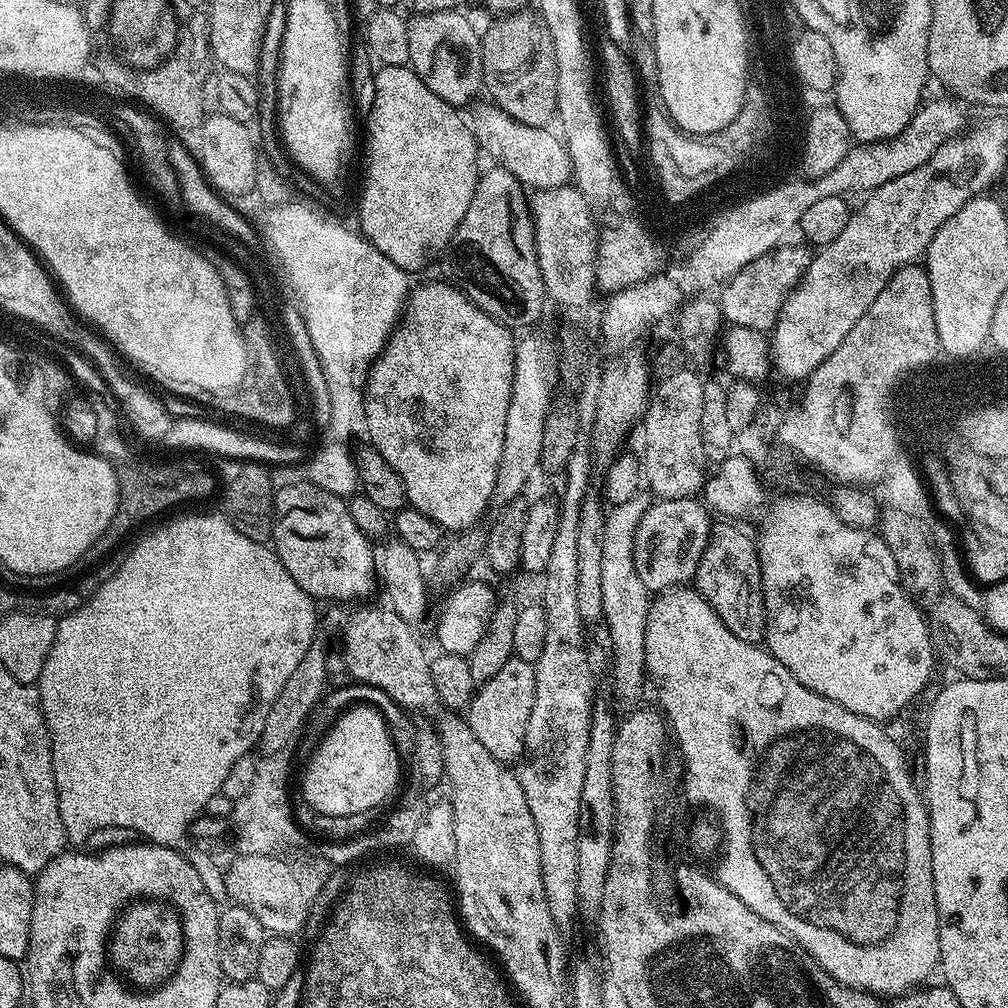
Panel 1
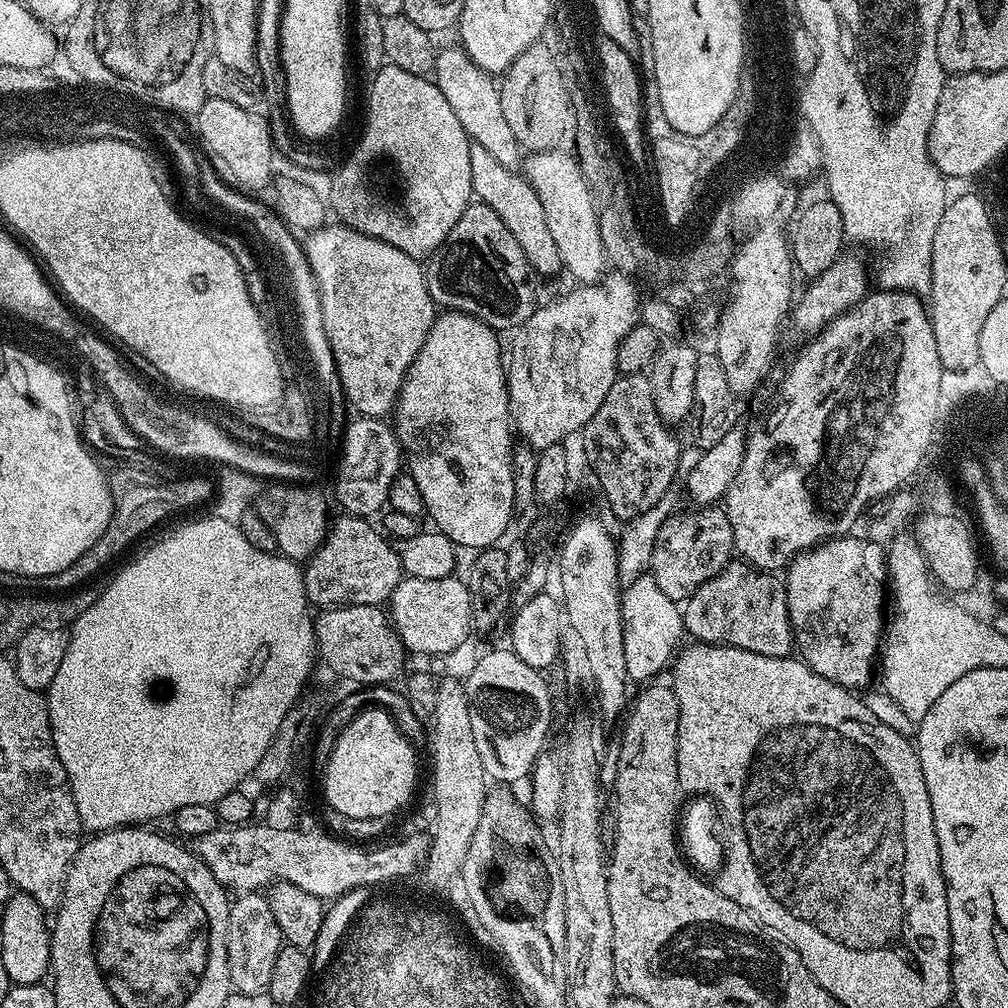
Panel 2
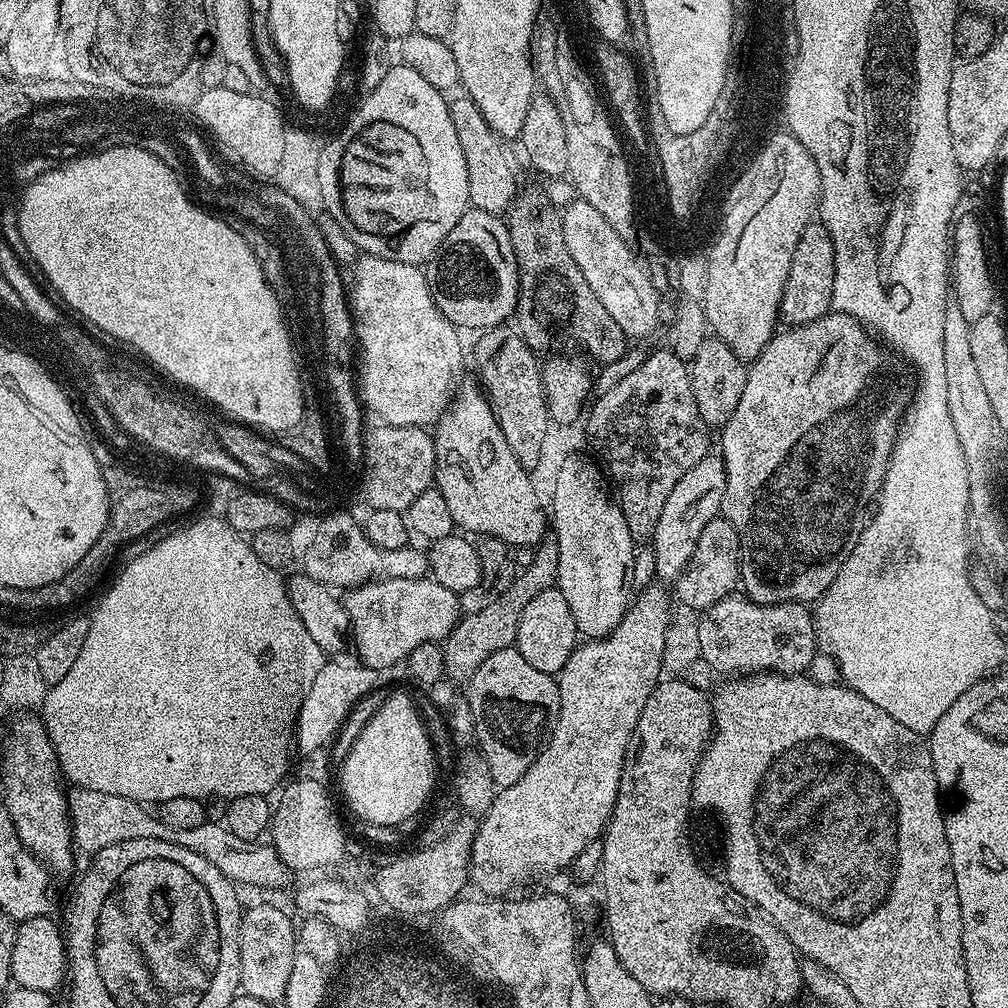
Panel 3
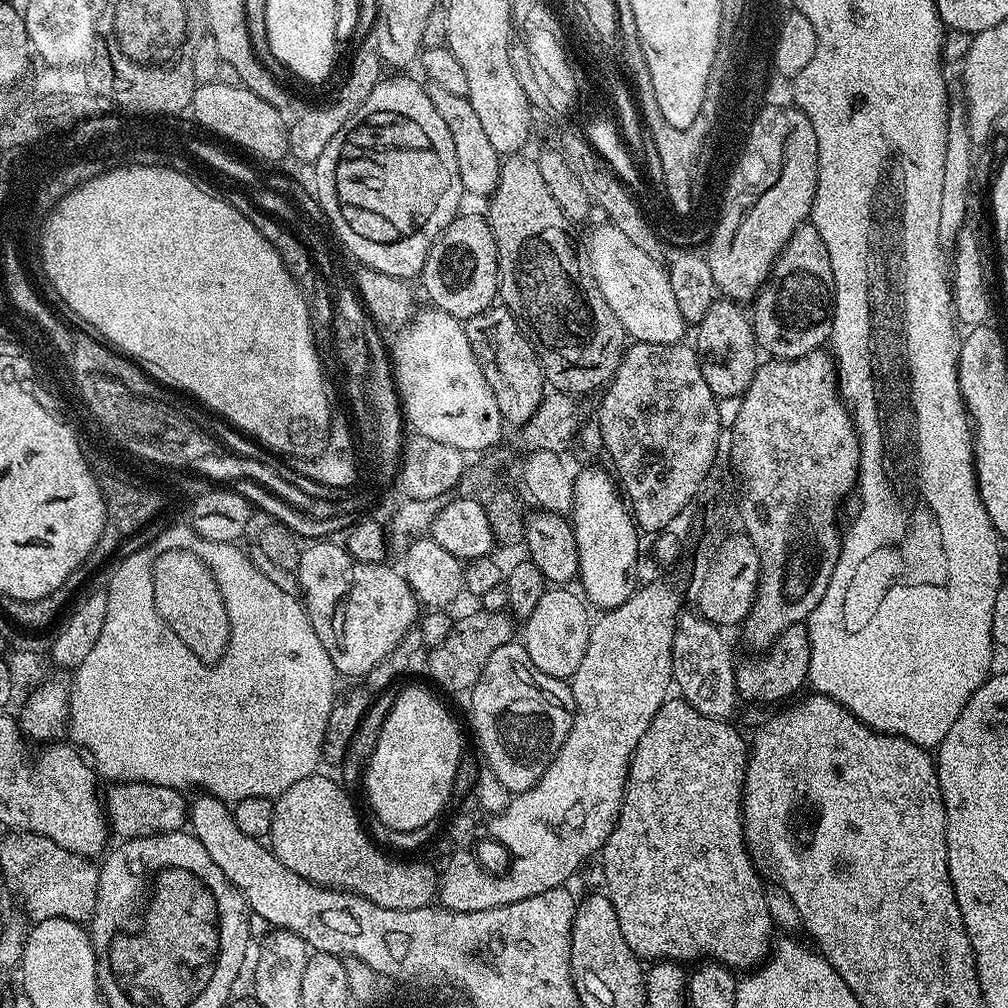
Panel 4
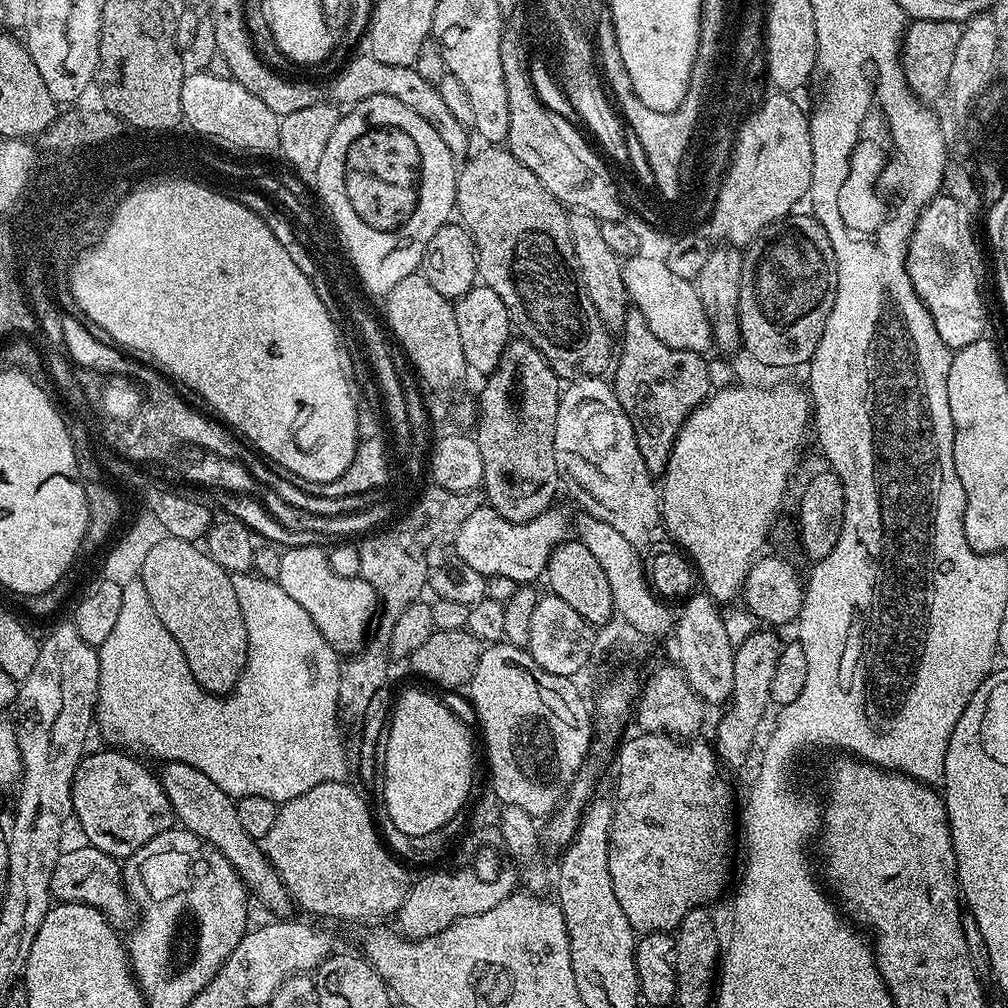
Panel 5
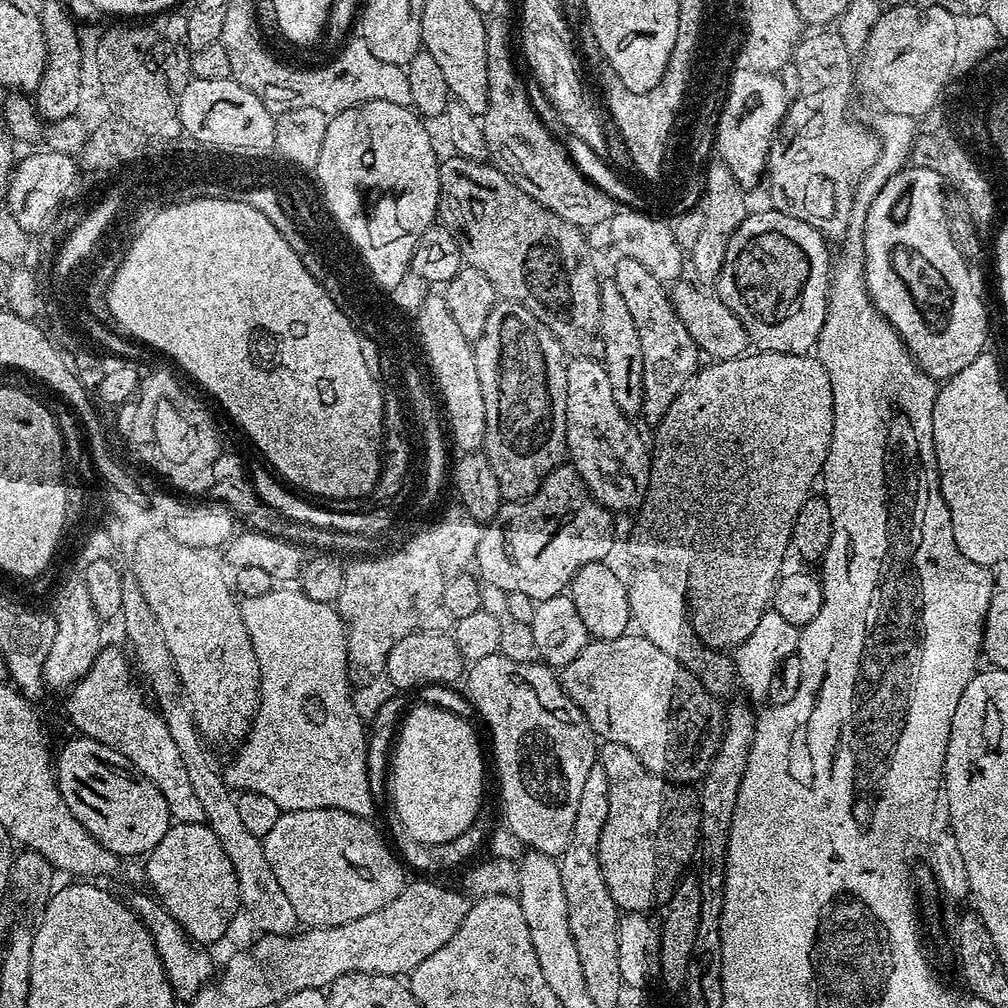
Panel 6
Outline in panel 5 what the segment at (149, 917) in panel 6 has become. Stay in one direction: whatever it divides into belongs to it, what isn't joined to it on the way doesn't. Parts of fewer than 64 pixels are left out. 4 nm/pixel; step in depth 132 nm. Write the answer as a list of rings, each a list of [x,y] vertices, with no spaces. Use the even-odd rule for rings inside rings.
[[[91,846],[83,847],[61,851],[58,871],[52,875],[53,897],[66,904],[94,906],[108,919],[109,924],[120,930],[127,929],[128,920],[137,919],[138,909],[128,895],[117,857],[102,854],[102,850]]]

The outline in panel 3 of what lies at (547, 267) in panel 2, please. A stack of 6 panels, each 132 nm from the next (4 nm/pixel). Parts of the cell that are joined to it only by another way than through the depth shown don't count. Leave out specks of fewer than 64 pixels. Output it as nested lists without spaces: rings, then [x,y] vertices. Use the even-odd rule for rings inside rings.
[[[460,94],[456,101],[453,99],[448,109],[454,122],[454,130],[458,130],[462,155],[466,157],[466,178],[470,182],[469,205],[486,214],[503,217],[517,199],[518,187],[516,188],[516,176],[512,173],[512,164],[504,153],[505,145],[501,137],[496,135],[490,122],[482,118],[482,110],[478,110],[478,106],[466,94]]]

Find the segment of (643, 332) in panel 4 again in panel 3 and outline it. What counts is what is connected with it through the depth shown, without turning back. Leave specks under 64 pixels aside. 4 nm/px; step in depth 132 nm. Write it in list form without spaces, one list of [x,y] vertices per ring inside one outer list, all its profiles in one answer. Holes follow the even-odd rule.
[[[581,198],[573,200],[562,212],[566,250],[570,250],[570,258],[578,262],[578,270],[582,270],[586,286],[594,290],[594,298],[598,298],[598,302],[606,306],[610,318],[618,322],[625,336],[651,337],[651,332],[655,330],[656,323],[660,320],[662,298],[654,290],[652,279],[648,277],[647,267],[636,261],[635,254],[628,249],[629,241],[620,237],[602,214],[594,210],[590,202]]]

